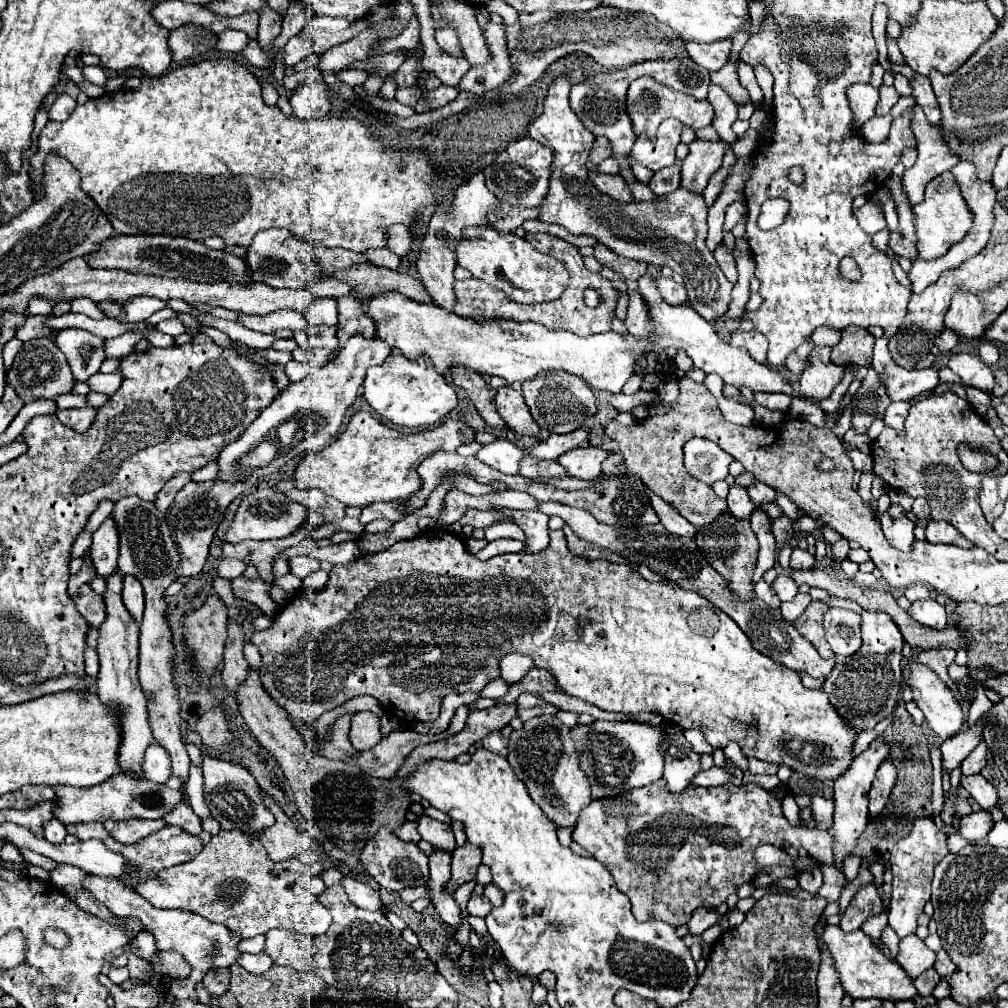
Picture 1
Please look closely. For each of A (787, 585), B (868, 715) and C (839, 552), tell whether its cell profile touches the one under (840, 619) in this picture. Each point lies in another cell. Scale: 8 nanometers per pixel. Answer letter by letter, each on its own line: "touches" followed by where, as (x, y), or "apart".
A: apart
B: touches (861, 640)
C: apart

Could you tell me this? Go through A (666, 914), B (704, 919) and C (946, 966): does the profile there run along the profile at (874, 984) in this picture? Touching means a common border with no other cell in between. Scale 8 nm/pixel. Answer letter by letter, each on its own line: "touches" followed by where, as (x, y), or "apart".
A: apart
B: apart
C: apart

